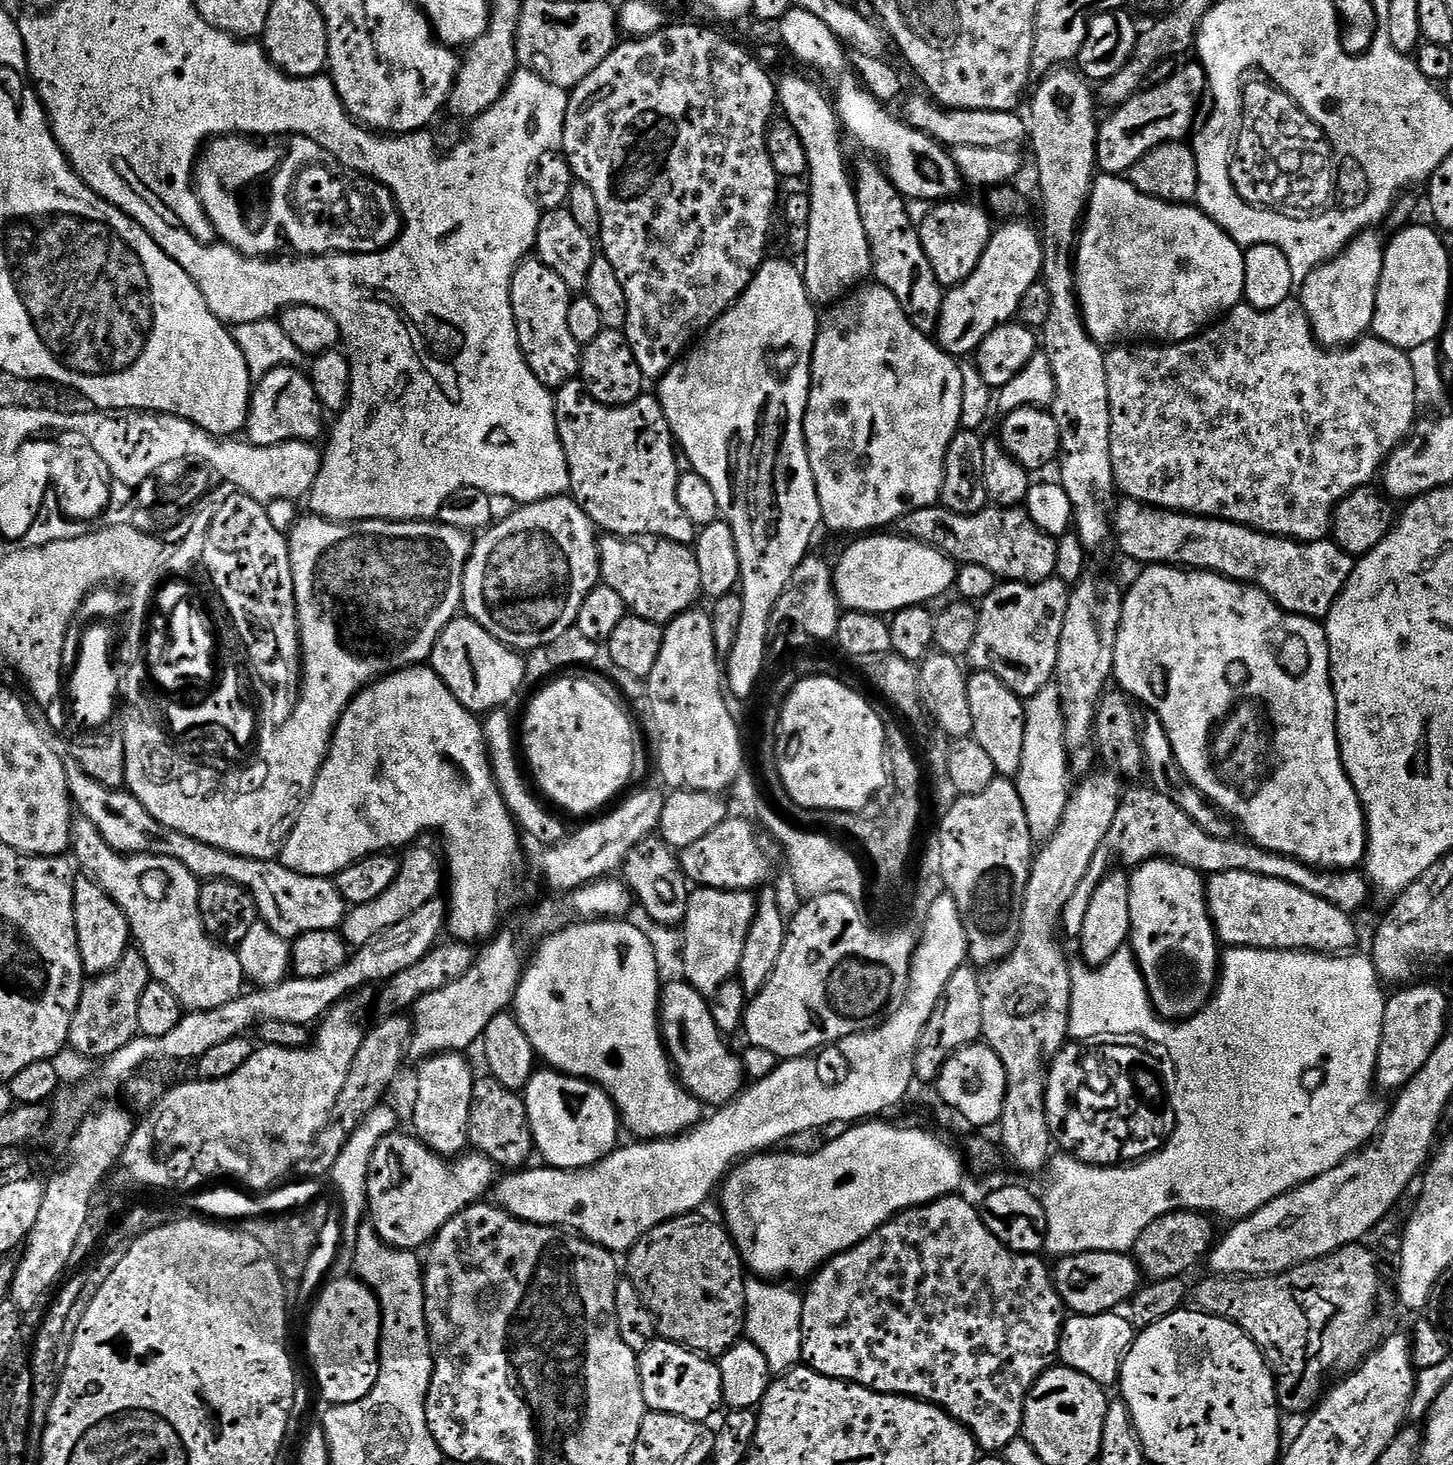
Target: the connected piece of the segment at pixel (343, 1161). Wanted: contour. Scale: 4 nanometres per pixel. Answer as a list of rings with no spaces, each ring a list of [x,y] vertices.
[[[381,1103],[380,1106],[367,1115],[358,1130],[351,1136],[349,1142],[343,1147],[342,1154],[330,1173],[330,1180],[333,1180],[337,1190],[341,1193],[342,1208],[342,1252],[334,1266],[336,1274],[340,1276],[349,1275],[355,1269],[356,1246],[358,1230],[365,1221],[368,1209],[368,1174],[369,1164],[373,1160],[374,1150],[378,1148],[378,1142],[390,1133],[397,1131],[400,1126],[399,1113],[389,1103]]]

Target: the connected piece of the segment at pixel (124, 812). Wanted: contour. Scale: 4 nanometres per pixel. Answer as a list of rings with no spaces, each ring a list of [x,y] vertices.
[[[72,762],[67,765],[68,770],[68,789],[72,794],[74,808],[83,819],[94,822],[94,830],[102,834],[104,841],[113,848],[115,852],[126,856],[165,856],[174,858],[182,862],[194,874],[197,880],[229,880],[238,886],[242,886],[256,903],[257,917],[263,922],[274,934],[280,935],[287,942],[291,942],[302,934],[310,934],[314,930],[326,930],[331,932],[339,929],[344,923],[346,915],[346,905],[342,894],[337,890],[335,883],[326,876],[307,876],[301,872],[295,872],[287,868],[279,859],[259,860],[254,857],[239,856],[236,853],[227,852],[219,849],[218,846],[207,845],[206,842],[198,841],[197,838],[190,838],[173,828],[162,826],[138,798],[134,798],[131,792],[118,788],[107,788],[102,786],[102,782],[96,782],[78,766]]]

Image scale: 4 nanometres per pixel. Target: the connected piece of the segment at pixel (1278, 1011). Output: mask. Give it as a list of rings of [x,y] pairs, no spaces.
[[[1125,946],[1118,950],[1118,954],[1114,954],[1114,958],[1110,958],[1110,962],[1106,962],[1101,968],[1089,968],[1087,966],[1076,966],[1072,969],[1072,1005],[1070,1006],[1070,1014],[1068,1015],[1068,1035],[1076,1042],[1092,1042],[1097,1038],[1132,1038],[1128,1036],[1141,1036],[1144,1040],[1149,1040],[1152,1044],[1157,1044],[1160,1048],[1165,1048],[1168,1051],[1168,1056],[1172,1059],[1172,1064],[1176,1067],[1176,1089],[1171,1089],[1170,1099],[1172,1108],[1176,1112],[1176,1128],[1172,1132],[1172,1136],[1167,1144],[1160,1149],[1159,1152],[1139,1161],[1129,1163],[1127,1166],[1093,1166],[1084,1163],[1083,1160],[1075,1158],[1064,1158],[1060,1164],[1060,1173],[1056,1176],[1056,1181],[1052,1184],[1052,1189],[1048,1193],[1043,1193],[1042,1203],[1046,1210],[1046,1226],[1048,1233],[1046,1234],[1045,1249],[1050,1253],[1053,1252],[1053,1257],[1059,1258],[1062,1256],[1073,1256],[1074,1254],[1082,1254],[1083,1252],[1123,1252],[1131,1253],[1136,1246],[1138,1234],[1142,1234],[1142,1230],[1146,1230],[1146,1226],[1150,1226],[1150,1222],[1154,1222],[1159,1216],[1164,1216],[1167,1212],[1183,1212],[1185,1210],[1195,1210],[1205,1214],[1213,1214],[1217,1212],[1220,1216],[1225,1216],[1228,1222],[1243,1220],[1245,1216],[1252,1216],[1259,1208],[1269,1204],[1274,1198],[1278,1198],[1282,1194],[1292,1191],[1300,1185],[1310,1182],[1314,1178],[1318,1178],[1322,1174],[1326,1174],[1330,1170],[1334,1170],[1334,1166],[1338,1166],[1348,1157],[1356,1155],[1357,1152],[1368,1147],[1372,1143],[1374,1137],[1379,1133],[1384,1118],[1386,1115],[1385,1105],[1380,1105],[1380,1100],[1377,1089],[1374,1087],[1376,1079],[1376,1063],[1378,1062],[1378,1052],[1380,1050],[1380,1039],[1382,1038],[1382,1026],[1384,1025],[1384,1001],[1386,999],[1385,989],[1382,987],[1382,981],[1376,972],[1376,967],[1373,966],[1371,959],[1367,955],[1356,956],[1357,954],[1336,954],[1327,955],[1325,958],[1318,958],[1314,952],[1268,952],[1264,948],[1238,948],[1235,946],[1229,947],[1222,956],[1222,967],[1220,969],[1220,979],[1218,987],[1211,1000],[1203,1008],[1198,1015],[1189,1016],[1187,1020],[1179,1022],[1169,1022],[1163,1016],[1156,1015],[1156,1009],[1152,1006],[1152,999],[1148,997],[1148,988],[1144,985],[1144,975],[1140,973],[1140,967],[1136,964],[1136,958],[1132,955],[1131,947]]]

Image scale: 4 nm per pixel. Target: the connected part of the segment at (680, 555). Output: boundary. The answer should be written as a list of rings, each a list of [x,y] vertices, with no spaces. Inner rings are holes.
[[[623,536],[599,537],[600,541],[600,578],[610,590],[615,590],[633,616],[641,616],[650,622],[666,626],[683,612],[693,611],[702,600],[702,574],[698,571],[698,558],[689,545],[659,540],[657,536],[625,538]]]

